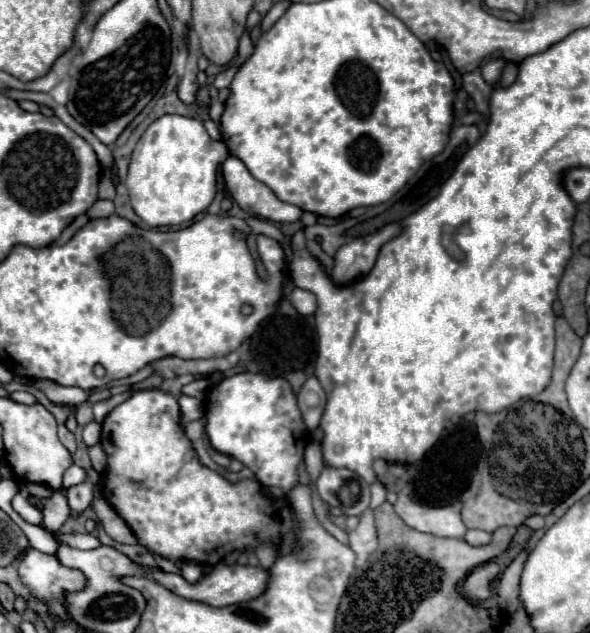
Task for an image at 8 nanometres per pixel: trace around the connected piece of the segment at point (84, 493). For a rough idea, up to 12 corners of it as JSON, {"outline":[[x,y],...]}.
{"outline":[[86,470],[86,480],[66,490],[72,514],[80,514],[92,502],[100,474]]}

